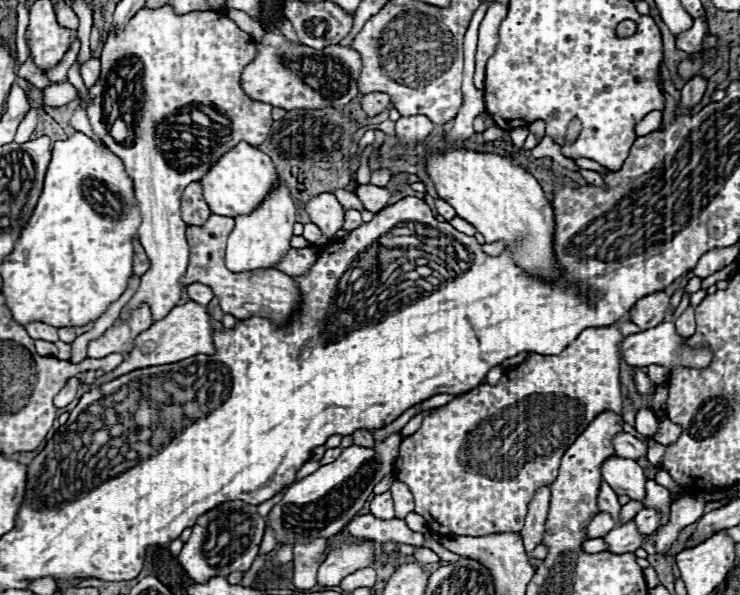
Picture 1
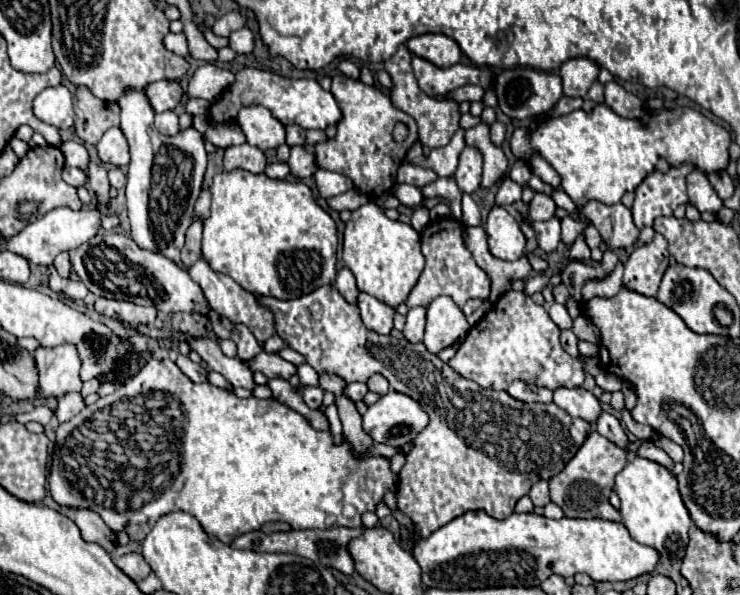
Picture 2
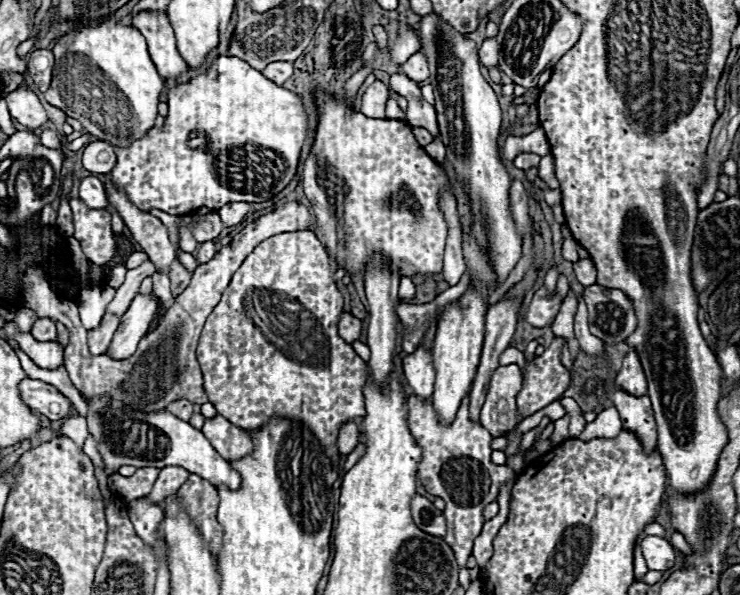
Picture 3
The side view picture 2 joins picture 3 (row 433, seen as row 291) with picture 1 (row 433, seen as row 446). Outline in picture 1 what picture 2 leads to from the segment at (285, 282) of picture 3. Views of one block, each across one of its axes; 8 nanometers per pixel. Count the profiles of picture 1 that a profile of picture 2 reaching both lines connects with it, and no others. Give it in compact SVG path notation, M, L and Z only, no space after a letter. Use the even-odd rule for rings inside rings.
M630 314L628 316L622 316L618 322L614 322L612 326L606 326L606 328L586 328L584 332L578 334L578 338L574 342L570 342L560 354L554 354L554 356L540 356L540 354L530 354L522 364L518 364L514 370L508 370L504 372L504 376L500 378L500 382L496 386L492 384L480 384L476 390L468 392L468 394L462 394L462 396L456 396L454 400L450 400L448 404L436 408L434 412L430 412L420 428L412 434L412 436L406 436L400 444L400 456L396 458L396 464L394 464L394 476L396 480L404 482L410 492L414 494L414 502L416 502L416 514L424 516L426 518L426 524L432 532L440 534L440 536L450 536L450 534L456 534L456 536L484 536L484 534L492 534L492 532L520 532L520 528L524 526L524 516L526 516L526 508L528 508L528 502L532 500L536 488L540 486L550 486L558 474L558 466L560 466L560 458L562 454L568 450L568 446L582 434L582 430L600 414L600 412L616 412L620 414L622 412L622 394L620 394L620 380L618 380L618 366L620 366L620 342L626 338L620 334L620 324L624 322L630 322ZM520 450L524 450L524 464L520 468Z

